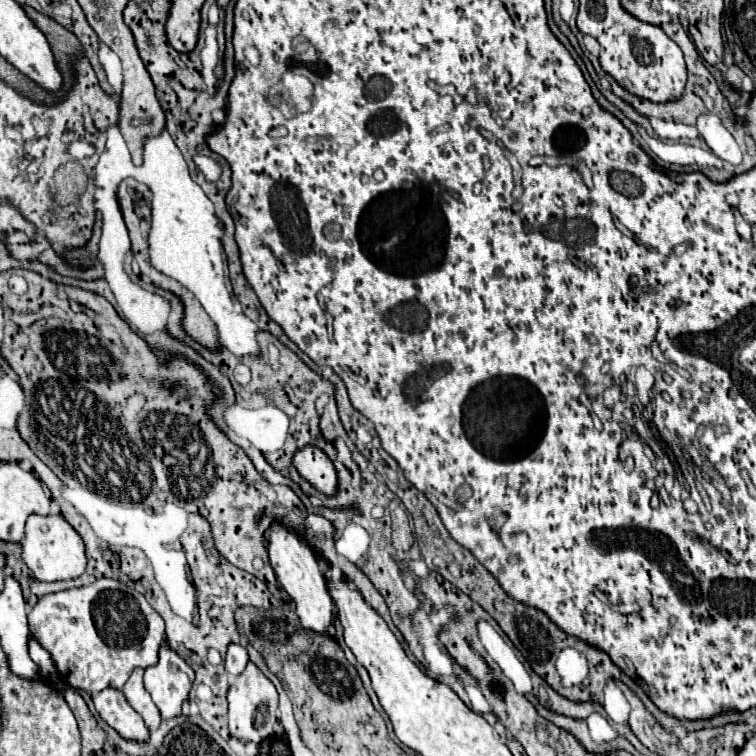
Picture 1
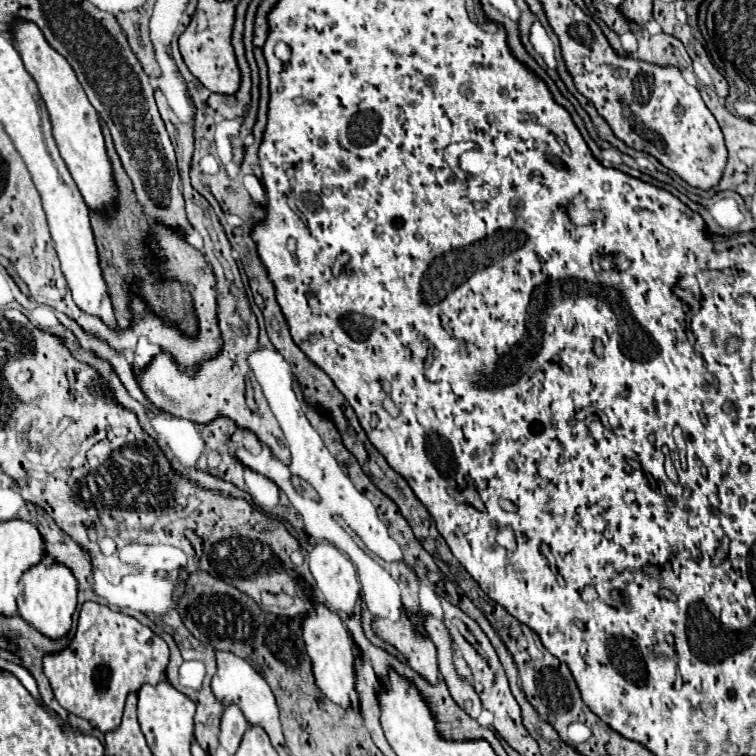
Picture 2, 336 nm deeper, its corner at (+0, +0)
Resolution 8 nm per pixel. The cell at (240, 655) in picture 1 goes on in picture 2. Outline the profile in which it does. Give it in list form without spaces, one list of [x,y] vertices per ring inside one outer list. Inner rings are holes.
[[[236,705],[226,707],[224,715],[222,715],[222,723],[220,723],[220,745],[230,755],[234,755],[246,729],[248,729],[248,723],[246,723],[244,715],[240,713],[240,709]]]

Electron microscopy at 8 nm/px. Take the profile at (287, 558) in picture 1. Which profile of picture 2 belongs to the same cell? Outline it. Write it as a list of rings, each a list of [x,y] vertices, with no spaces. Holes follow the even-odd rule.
[[[316,605],[314,611],[304,617],[304,645],[306,653],[312,661],[312,673],[316,687],[336,705],[348,709],[352,703],[354,693],[354,641],[344,625],[344,621],[338,617],[338,613],[332,613],[326,605]]]

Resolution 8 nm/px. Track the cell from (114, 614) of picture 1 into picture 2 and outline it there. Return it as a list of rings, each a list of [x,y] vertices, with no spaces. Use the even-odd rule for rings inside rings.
[[[88,601],[80,611],[78,629],[70,647],[62,653],[46,655],[44,673],[50,679],[58,703],[66,711],[92,721],[100,733],[106,733],[118,729],[128,693],[138,693],[142,685],[160,683],[168,661],[168,645],[150,627],[130,615]]]

